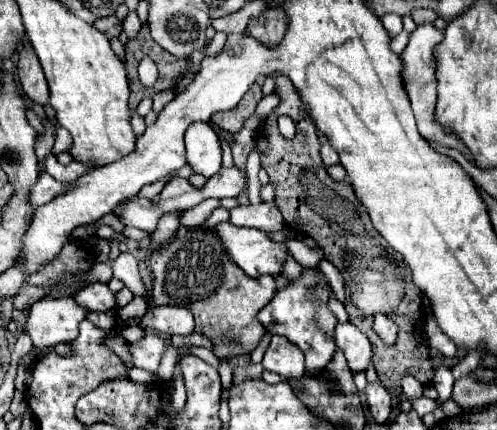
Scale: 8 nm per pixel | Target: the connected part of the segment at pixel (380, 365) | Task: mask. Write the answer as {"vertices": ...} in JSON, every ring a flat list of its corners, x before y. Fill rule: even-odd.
{"vertices":[[273,74,275,76,275,82,277,82,277,88,275,92,281,96,281,102,279,106,267,116,267,122,265,122,265,128,259,136,259,142,257,142,257,150,261,154,261,164,263,168,267,170,269,174,269,182,275,184,277,188,277,194,275,194,275,204,277,208,281,210,285,222,293,228,297,228,301,234,307,234,311,236,319,248,325,250,325,258,339,268,339,272,343,274,345,278,345,294,347,294,347,300,345,300,345,308,349,312,349,322,355,324,361,332,367,334,367,338,371,340,373,344,373,366,379,374,379,380,385,384,385,388,389,390,389,394,393,396,393,414,397,414,397,404,399,404,399,398,397,398,397,390,401,388,401,378,411,374,415,376,419,382,423,384,431,384,433,380,433,374,435,374,435,362,433,362,433,354,429,350,429,344,425,342,425,336,421,334,423,330,423,316,421,316,421,300,423,300,423,294,419,292,419,288,415,288,413,280,411,280,411,270,409,266,405,264,405,260,389,248,389,244,383,240,383,236,379,236,367,216,367,210,363,208,363,204,359,204,359,198,355,196,355,190,351,188,351,182,349,180,343,180,343,182,335,182,323,162,321,162,321,156,319,156,319,136,317,136,317,128,315,128,315,122,313,118,309,116,309,112,305,110,303,102,301,102,301,96,299,92,295,92,295,86,293,82,285,76,285,74],[281,114,287,114,293,118,295,122,295,128,297,128,297,134,293,140,285,140,277,128,277,116],[381,312,385,316,389,316,391,320,397,322,399,326,399,338,393,346,385,346,377,334,371,330,371,324,373,324,373,316]]}

